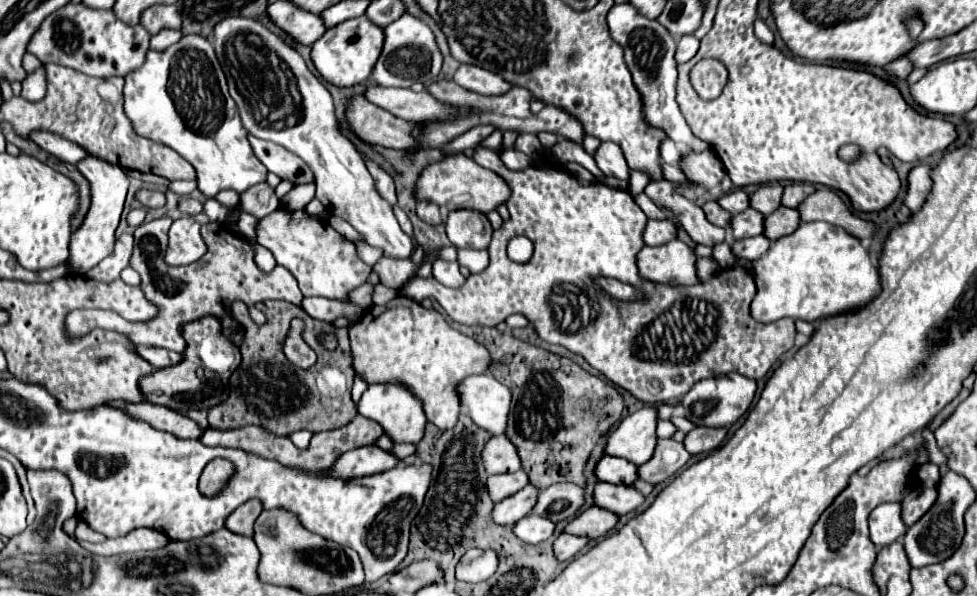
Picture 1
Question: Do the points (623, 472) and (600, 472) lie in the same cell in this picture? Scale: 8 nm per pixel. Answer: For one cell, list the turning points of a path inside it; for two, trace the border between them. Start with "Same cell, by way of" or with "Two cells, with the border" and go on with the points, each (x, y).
Same cell, by way of (611, 474)

